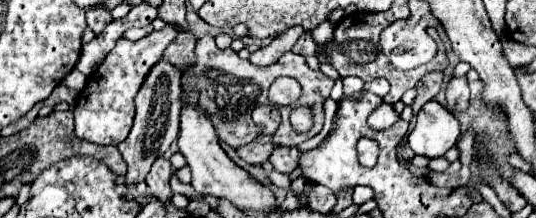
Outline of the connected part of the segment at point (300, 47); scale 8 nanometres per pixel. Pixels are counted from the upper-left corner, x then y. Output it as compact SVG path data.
M304 31L302 33L302 37L298 39L298 43L294 45L294 53L298 53L298 55L304 55L304 57L308 57L308 55L316 55L316 43L314 43L314 39L312 39L312 35L308 33L308 31Z

